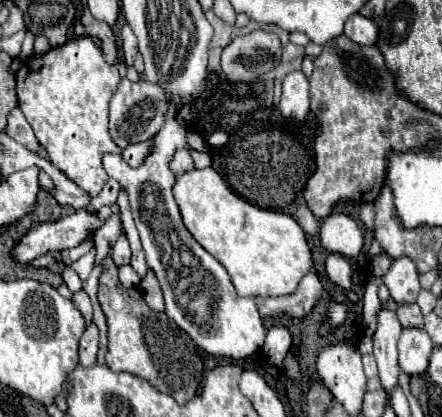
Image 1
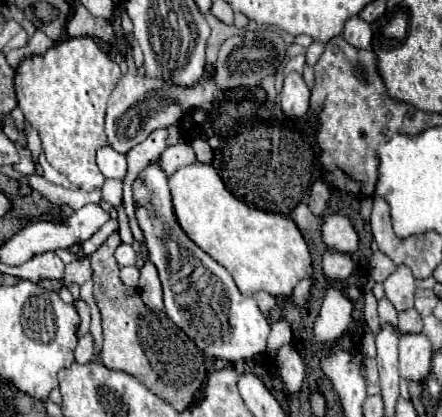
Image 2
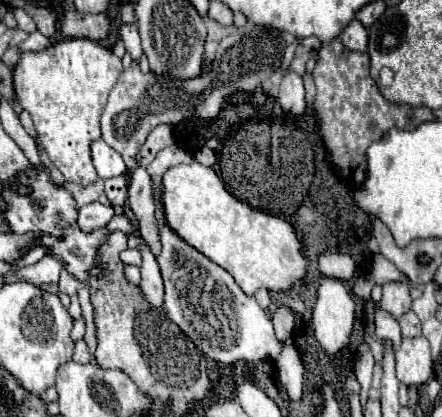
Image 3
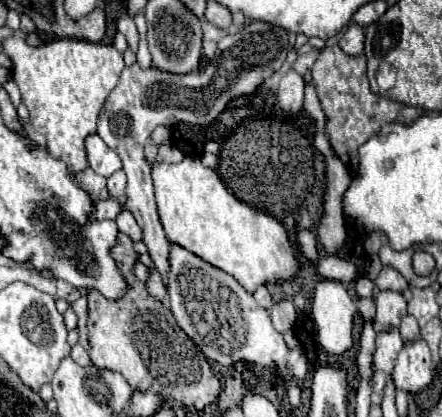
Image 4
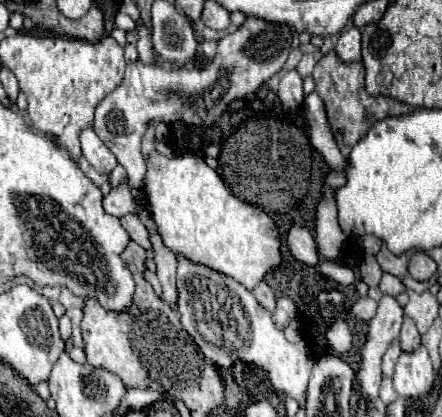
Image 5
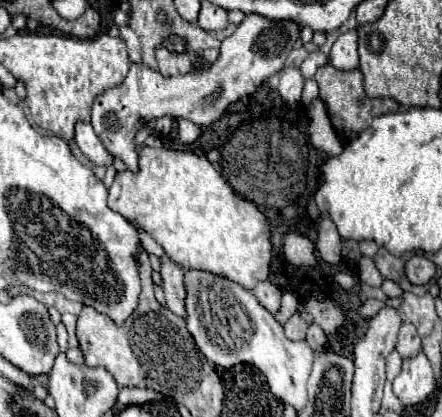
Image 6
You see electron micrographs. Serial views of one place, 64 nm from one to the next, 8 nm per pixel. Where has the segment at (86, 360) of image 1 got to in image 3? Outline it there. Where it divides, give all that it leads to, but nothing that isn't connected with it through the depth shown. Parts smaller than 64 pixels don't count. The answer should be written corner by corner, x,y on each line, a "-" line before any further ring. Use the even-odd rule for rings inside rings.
78,340
78,342
76,342
74,360
76,360
78,364
88,364
88,362
92,362
92,354
88,352
88,346
86,346
84,340

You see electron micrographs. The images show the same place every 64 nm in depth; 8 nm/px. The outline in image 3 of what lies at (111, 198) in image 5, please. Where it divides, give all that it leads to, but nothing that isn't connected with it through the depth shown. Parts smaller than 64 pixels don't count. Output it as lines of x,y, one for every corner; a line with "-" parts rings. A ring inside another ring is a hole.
86,204
78,210
78,228
82,232
94,232
102,226
106,226
110,222
110,218
114,216
112,206
102,206
102,204

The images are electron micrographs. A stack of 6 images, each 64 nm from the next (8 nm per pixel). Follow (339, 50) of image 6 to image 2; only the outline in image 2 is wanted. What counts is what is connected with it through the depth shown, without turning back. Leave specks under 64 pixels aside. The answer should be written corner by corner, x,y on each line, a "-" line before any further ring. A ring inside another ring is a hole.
360,16
348,18
342,36
344,36
344,40
348,40
348,44
352,44
356,48
370,48
370,44
372,44
372,28

